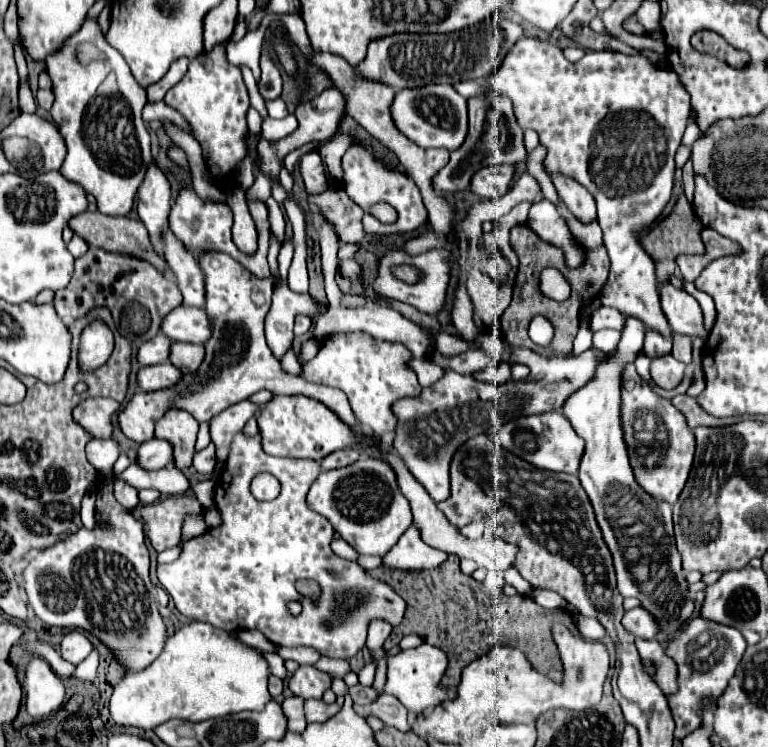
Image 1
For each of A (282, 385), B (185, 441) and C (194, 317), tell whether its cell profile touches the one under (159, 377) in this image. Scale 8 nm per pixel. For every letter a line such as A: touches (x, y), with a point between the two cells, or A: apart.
A: touches (161, 389)
B: apart
C: apart

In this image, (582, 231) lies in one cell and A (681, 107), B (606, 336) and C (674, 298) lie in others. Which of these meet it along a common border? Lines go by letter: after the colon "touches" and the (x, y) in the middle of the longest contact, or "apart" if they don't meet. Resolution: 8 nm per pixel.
A: touches (601, 230)
B: apart
C: apart

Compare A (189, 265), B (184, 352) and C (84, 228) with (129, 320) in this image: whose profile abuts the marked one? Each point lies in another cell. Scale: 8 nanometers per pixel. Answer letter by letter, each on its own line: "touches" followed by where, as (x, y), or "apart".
A: touches (178, 288)
B: apart
C: touches (131, 255)

